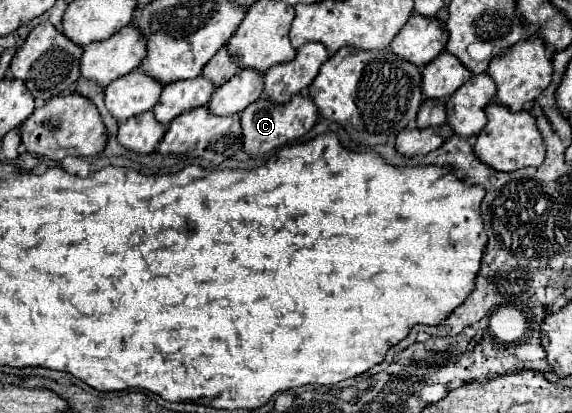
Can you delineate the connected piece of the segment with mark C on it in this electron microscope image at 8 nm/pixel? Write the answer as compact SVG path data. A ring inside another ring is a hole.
M294 95L288 103L272 103L268 99L256 99L250 103L242 113L242 133L244 133L244 151L252 157L262 157L286 143L296 141L298 137L306 135L318 119L318 109L310 97Z

